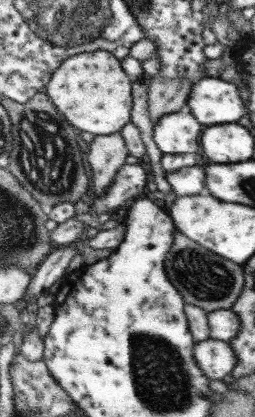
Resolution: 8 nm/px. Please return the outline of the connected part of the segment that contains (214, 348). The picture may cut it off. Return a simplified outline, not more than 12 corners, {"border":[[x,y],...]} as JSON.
{"border":[[213,338],[196,342],[195,356],[210,379],[236,369],[236,350]]}

